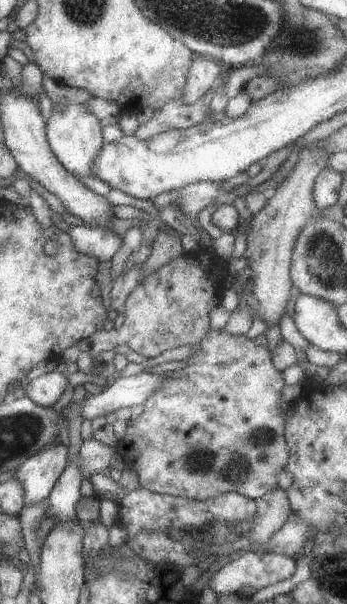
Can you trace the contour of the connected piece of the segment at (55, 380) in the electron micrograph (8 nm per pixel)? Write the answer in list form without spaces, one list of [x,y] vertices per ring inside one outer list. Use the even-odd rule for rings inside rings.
[[[56,370],[44,373],[28,381],[23,392],[32,404],[38,404],[44,408],[52,407],[58,402],[58,398],[64,394],[64,390],[68,388],[64,376],[65,373],[59,373]]]

